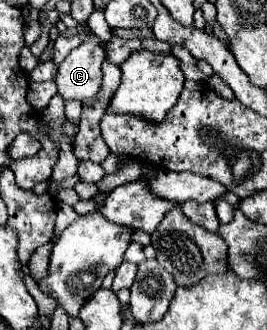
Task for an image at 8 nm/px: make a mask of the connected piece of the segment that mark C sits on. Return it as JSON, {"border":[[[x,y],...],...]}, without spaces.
{"border":[[[91,35],[89,41],[81,43],[73,49],[65,61],[59,65],[55,83],[57,93],[65,101],[83,101],[97,95],[101,89],[101,63],[105,61],[105,53],[99,45],[99,39]]]}

